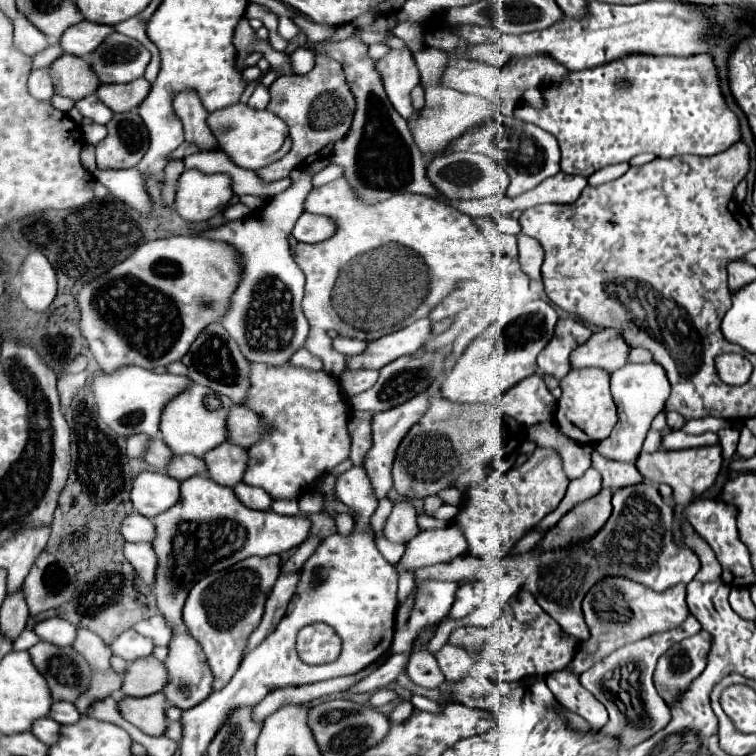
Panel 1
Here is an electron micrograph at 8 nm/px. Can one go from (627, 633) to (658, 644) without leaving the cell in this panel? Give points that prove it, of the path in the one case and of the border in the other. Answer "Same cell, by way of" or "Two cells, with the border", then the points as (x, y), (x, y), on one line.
Two cells, with the border (610, 655), (613, 651), (625, 645), (645, 639), (645, 637), (650, 637), (651, 635), (656, 635), (657, 633), (676, 629), (679, 626)

